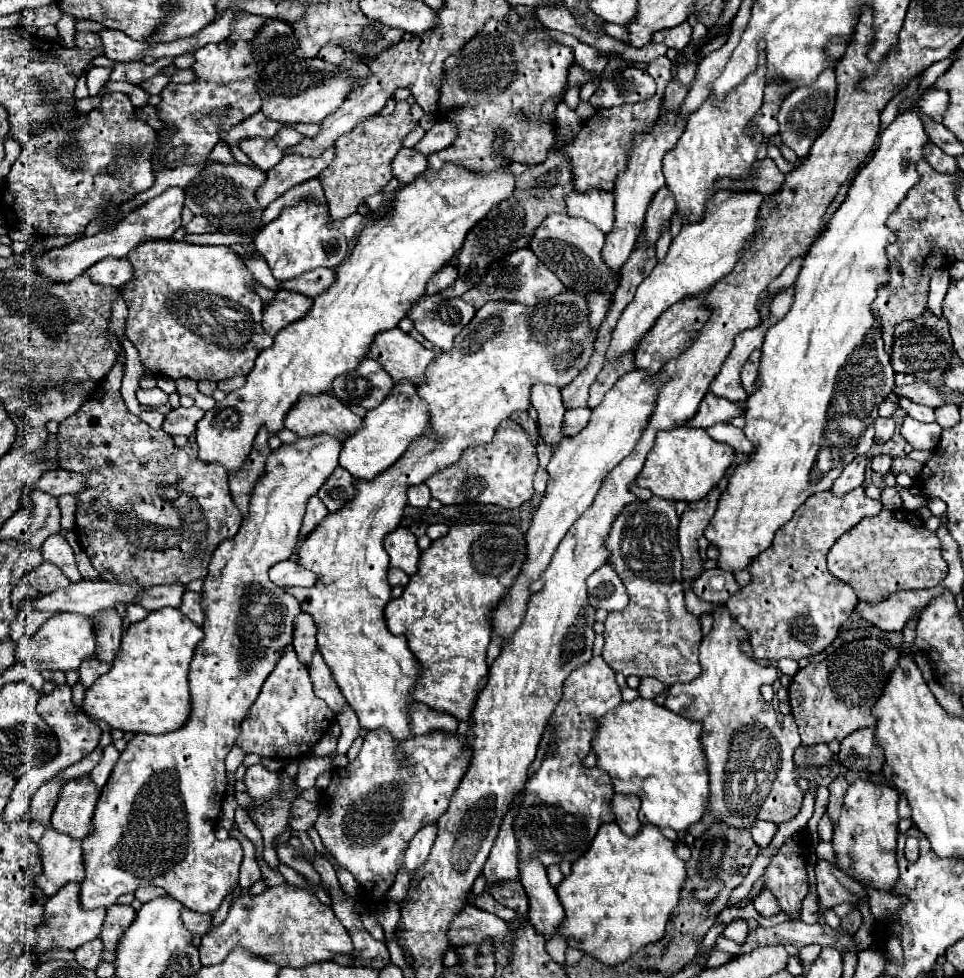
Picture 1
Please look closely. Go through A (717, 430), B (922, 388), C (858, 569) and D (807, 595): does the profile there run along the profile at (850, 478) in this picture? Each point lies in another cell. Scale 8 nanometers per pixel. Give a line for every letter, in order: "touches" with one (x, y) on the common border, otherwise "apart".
A: apart
B: apart
C: apart
D: touches (845, 492)

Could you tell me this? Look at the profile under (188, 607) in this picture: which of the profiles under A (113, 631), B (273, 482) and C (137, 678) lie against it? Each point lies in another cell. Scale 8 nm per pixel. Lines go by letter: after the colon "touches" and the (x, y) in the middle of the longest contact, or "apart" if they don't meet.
A: apart
B: touches (204, 608)
C: touches (188, 617)

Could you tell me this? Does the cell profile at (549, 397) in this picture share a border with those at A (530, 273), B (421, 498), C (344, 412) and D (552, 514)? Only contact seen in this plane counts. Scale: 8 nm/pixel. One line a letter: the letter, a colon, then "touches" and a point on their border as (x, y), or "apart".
A: apart
B: apart
C: apart
D: touches (559, 443)

